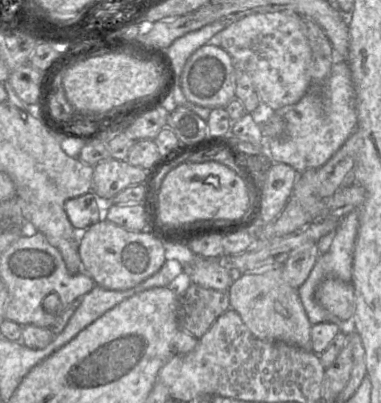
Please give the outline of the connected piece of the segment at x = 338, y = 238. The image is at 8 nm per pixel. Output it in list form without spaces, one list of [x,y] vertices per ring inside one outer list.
[[[357,211],[350,212],[339,221],[339,225],[335,231],[323,236],[316,243],[320,255],[306,281],[297,289],[311,325],[325,322],[350,326],[350,323],[342,323],[337,317],[333,316],[319,305],[315,299],[315,291],[319,284],[327,278],[337,278],[345,282],[351,282],[353,254],[357,239],[358,226],[359,219]]]

